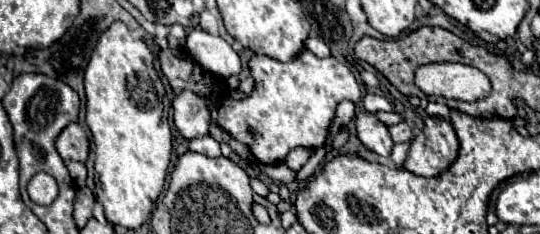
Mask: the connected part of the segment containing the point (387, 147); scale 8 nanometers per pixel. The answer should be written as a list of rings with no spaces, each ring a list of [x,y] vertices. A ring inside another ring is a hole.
[[[361,112],[355,120],[357,136],[363,142],[363,146],[379,156],[389,156],[393,148],[393,140],[389,136],[389,130],[385,124],[381,124],[373,114]]]

